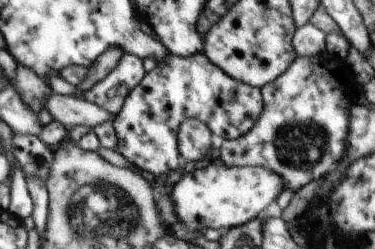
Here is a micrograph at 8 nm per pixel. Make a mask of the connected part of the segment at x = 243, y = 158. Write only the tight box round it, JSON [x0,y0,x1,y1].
[219,51,357,192]

